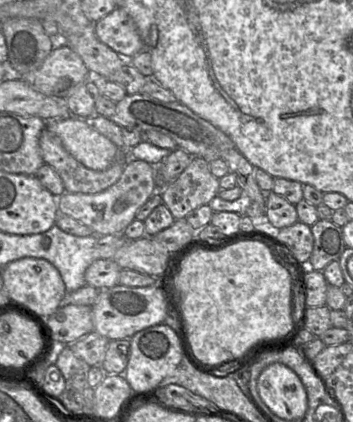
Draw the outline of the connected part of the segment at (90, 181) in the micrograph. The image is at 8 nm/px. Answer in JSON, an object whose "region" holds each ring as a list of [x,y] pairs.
{"region":[[[47,129],[40,135],[39,147],[44,164],[50,165],[57,172],[68,193],[100,193],[118,181],[126,165],[126,160],[121,158],[107,170],[89,169],[70,155],[60,139]]]}

